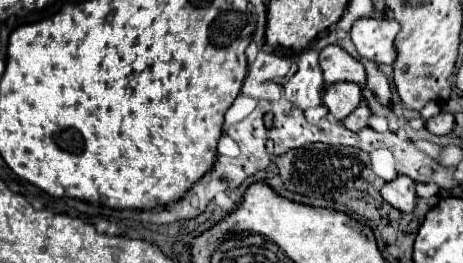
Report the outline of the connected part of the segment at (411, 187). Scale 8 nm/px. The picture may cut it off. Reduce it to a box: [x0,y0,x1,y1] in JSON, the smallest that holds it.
[379,175,417,213]

